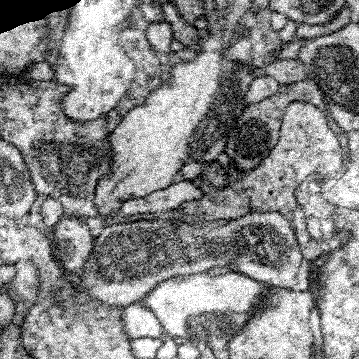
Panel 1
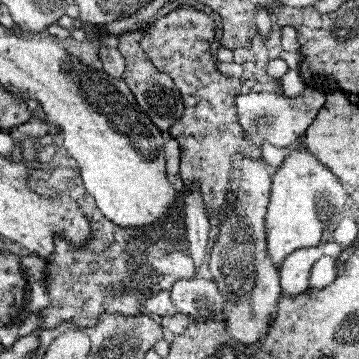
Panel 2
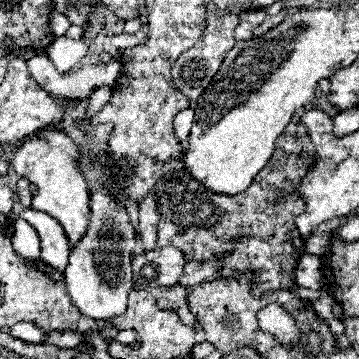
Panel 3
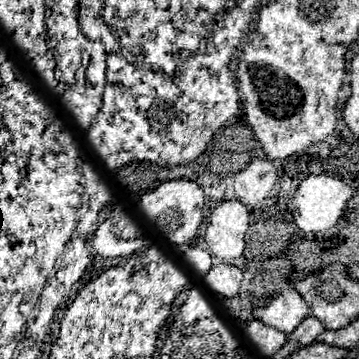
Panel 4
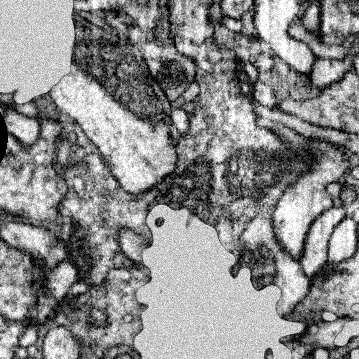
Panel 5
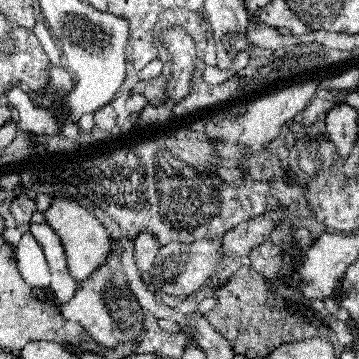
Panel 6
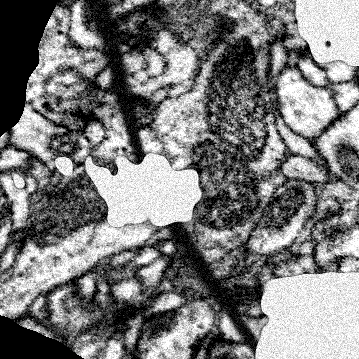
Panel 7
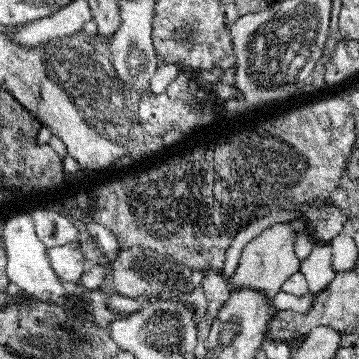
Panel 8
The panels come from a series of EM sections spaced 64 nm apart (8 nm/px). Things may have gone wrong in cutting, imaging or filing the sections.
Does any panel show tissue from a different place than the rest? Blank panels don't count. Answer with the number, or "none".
4

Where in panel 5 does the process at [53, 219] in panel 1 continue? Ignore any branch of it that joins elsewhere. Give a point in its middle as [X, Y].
[134, 248]

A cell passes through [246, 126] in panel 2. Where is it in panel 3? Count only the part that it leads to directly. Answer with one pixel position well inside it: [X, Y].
[78, 85]

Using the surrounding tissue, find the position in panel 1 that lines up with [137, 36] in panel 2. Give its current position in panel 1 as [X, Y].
[303, 99]

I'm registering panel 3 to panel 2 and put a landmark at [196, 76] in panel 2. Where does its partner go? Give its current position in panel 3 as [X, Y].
[159, 47]

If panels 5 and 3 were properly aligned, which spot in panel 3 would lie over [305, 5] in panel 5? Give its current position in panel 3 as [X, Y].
[60, 4]

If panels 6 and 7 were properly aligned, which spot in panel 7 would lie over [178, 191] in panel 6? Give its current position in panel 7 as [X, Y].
[226, 182]

